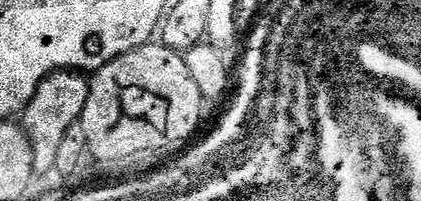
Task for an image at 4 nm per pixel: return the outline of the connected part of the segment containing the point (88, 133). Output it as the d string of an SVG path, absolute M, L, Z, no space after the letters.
M147 44L127 54L121 54L104 69L97 71L89 79L89 84L90 91L80 125L86 137L89 157L94 157L102 166L110 166L113 162L127 162L138 169L135 171L149 171L165 163L162 161L169 154L176 153L197 132L198 125L202 122L204 99L200 88L196 88L196 80L192 80L192 72L188 72L185 57L167 46Z

